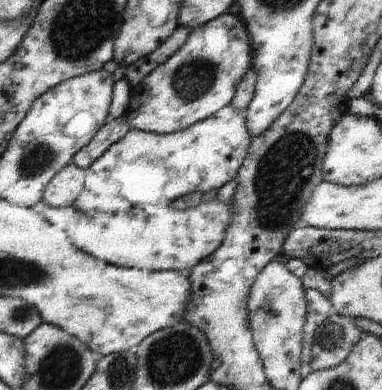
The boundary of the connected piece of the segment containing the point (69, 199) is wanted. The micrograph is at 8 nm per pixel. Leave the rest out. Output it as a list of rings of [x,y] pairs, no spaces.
[[[74,164],[64,166],[47,183],[42,201],[53,208],[67,208],[84,192],[85,171]]]

